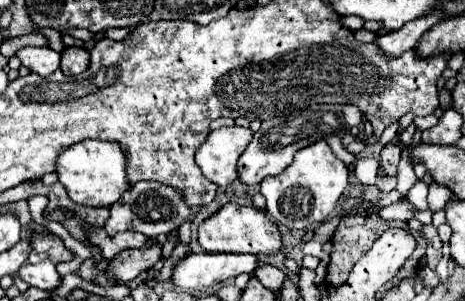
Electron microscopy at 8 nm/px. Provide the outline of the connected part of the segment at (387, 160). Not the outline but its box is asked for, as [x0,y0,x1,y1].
[380,145,402,175]

